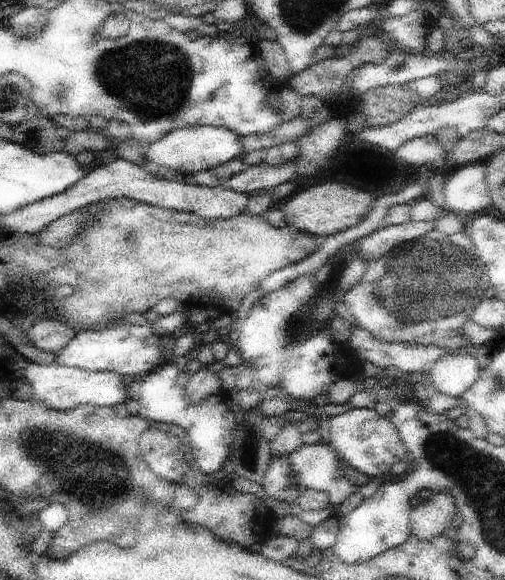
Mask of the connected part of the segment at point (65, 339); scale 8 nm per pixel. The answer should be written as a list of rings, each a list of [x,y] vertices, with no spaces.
[[[40,318],[28,328],[27,334],[30,343],[37,348],[57,354],[71,342],[72,338],[75,338],[76,332],[63,322]]]

